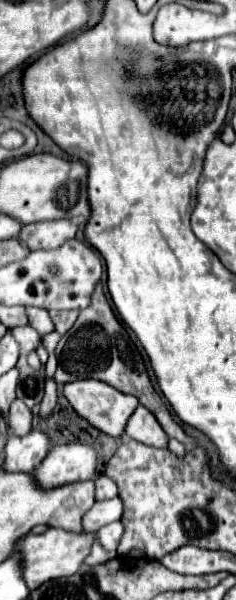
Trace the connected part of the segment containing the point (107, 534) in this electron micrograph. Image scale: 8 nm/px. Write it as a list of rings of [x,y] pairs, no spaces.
[[[112,522],[106,528],[100,528],[96,532],[96,542],[106,550],[106,552],[114,552],[118,548],[118,542],[122,538],[124,526],[120,522]]]

